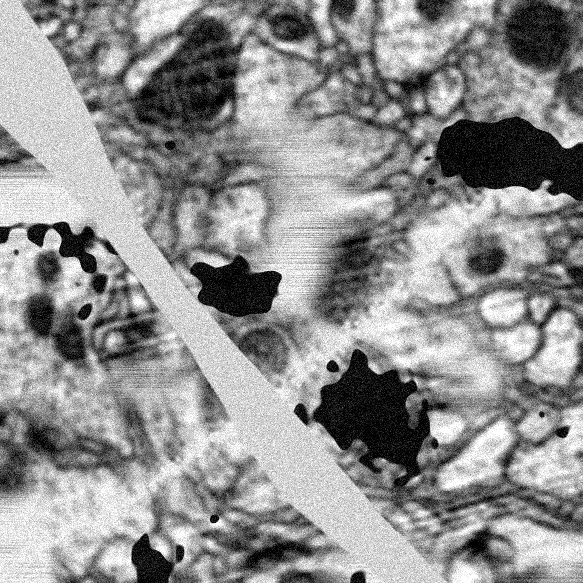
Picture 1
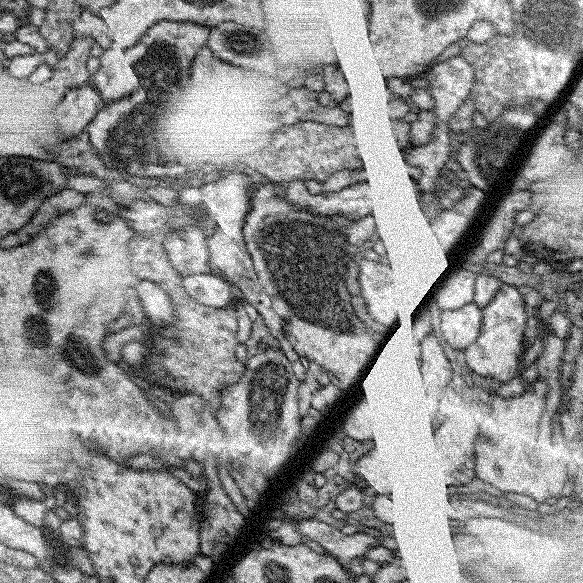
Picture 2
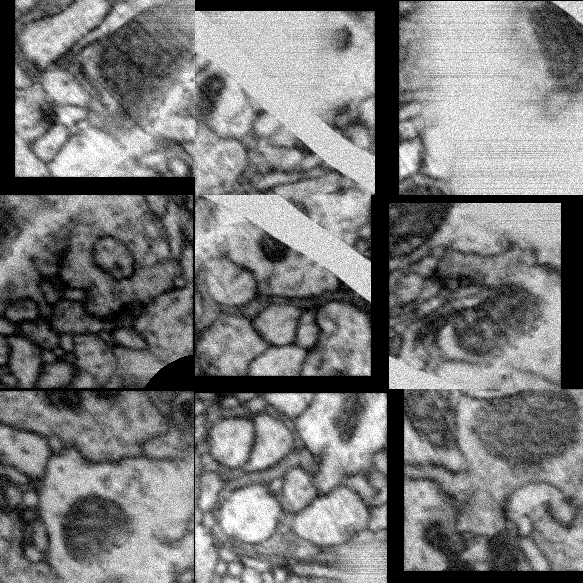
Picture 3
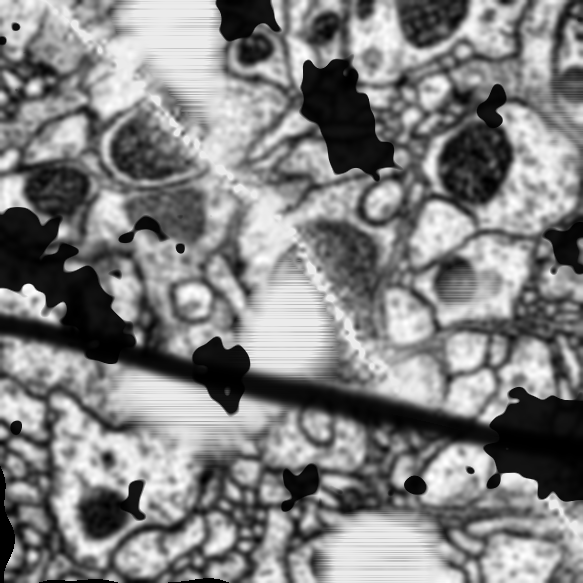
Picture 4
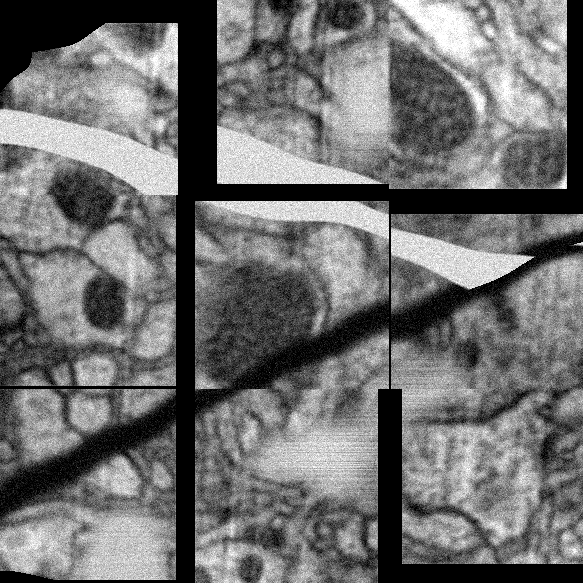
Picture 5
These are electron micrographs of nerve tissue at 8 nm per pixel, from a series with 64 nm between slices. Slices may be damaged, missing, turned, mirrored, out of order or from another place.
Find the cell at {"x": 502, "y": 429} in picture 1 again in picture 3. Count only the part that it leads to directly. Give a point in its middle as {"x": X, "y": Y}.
{"x": 249, "y": 516}

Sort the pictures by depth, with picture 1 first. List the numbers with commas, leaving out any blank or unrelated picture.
1, 2, 5, 4, 3

